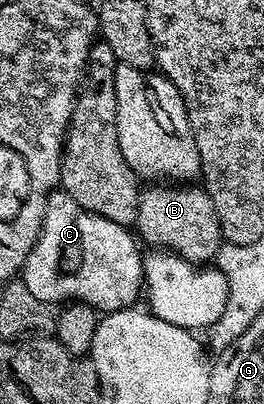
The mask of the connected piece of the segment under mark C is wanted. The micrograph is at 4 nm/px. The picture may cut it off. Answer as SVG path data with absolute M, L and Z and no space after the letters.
M58 192L51 197L50 204L46 207L42 235L38 237L38 243L32 252L28 252L26 263L20 271L20 279L33 296L47 304L66 304L73 300L78 304L93 306L99 312L124 310L133 307L137 303L134 301L140 298L144 290L144 254L143 251L138 251L138 246L140 247L139 239L127 227L88 212L65 192Z

